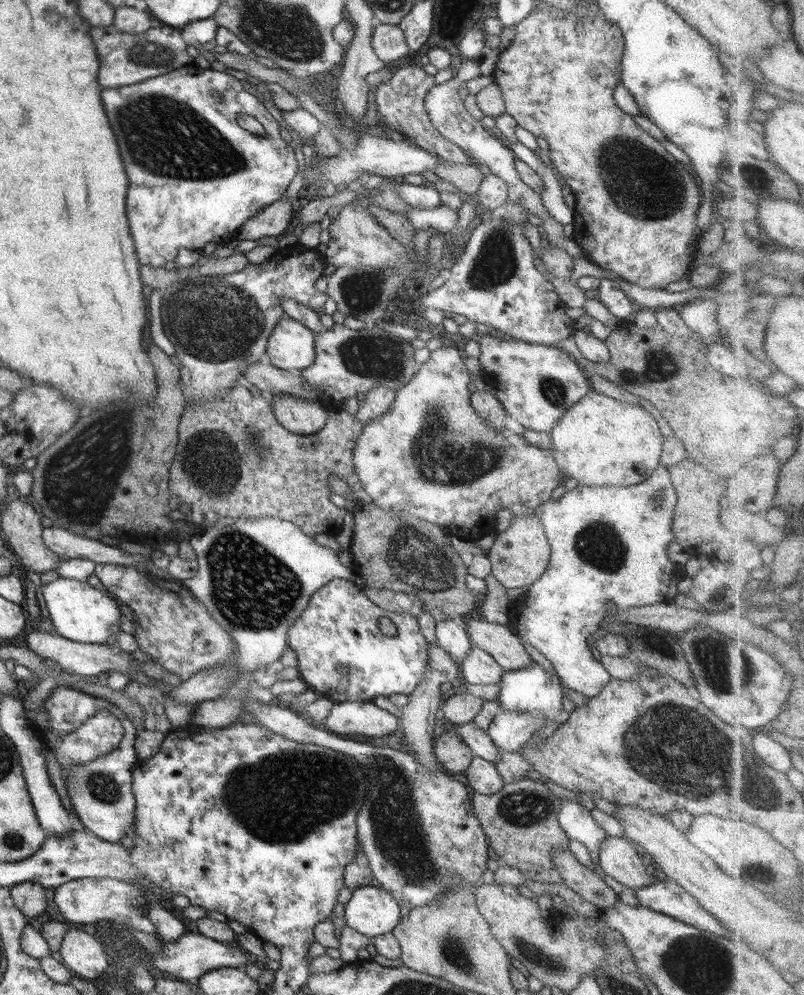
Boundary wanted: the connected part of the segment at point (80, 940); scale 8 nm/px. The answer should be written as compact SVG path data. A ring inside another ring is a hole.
M70 926L59 948L64 965L80 979L98 978L111 964L112 958L92 933Z

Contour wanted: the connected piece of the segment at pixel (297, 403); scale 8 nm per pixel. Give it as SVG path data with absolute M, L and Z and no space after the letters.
M276 396L272 409L278 422L294 434L316 434L324 428L329 412L320 402L306 402L296 396Z

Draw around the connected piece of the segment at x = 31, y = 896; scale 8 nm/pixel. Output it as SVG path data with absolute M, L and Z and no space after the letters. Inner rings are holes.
M20 882L8 889L16 908L28 918L28 921L44 919L44 912L48 906L46 888L34 882Z

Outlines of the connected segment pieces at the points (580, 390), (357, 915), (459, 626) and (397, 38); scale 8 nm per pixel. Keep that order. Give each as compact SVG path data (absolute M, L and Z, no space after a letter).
M492 335L483 336L479 344L483 379L494 388L508 416L528 430L550 433L566 410L592 390L590 376L559 346L500 340Z
M372 885L351 891L344 909L346 924L369 937L392 932L402 917L396 898L388 890Z
M458 618L436 622L435 635L438 645L460 665L472 647L463 620Z
M378 23L374 27L372 48L384 64L411 54L410 47L404 39L404 31L393 24Z

